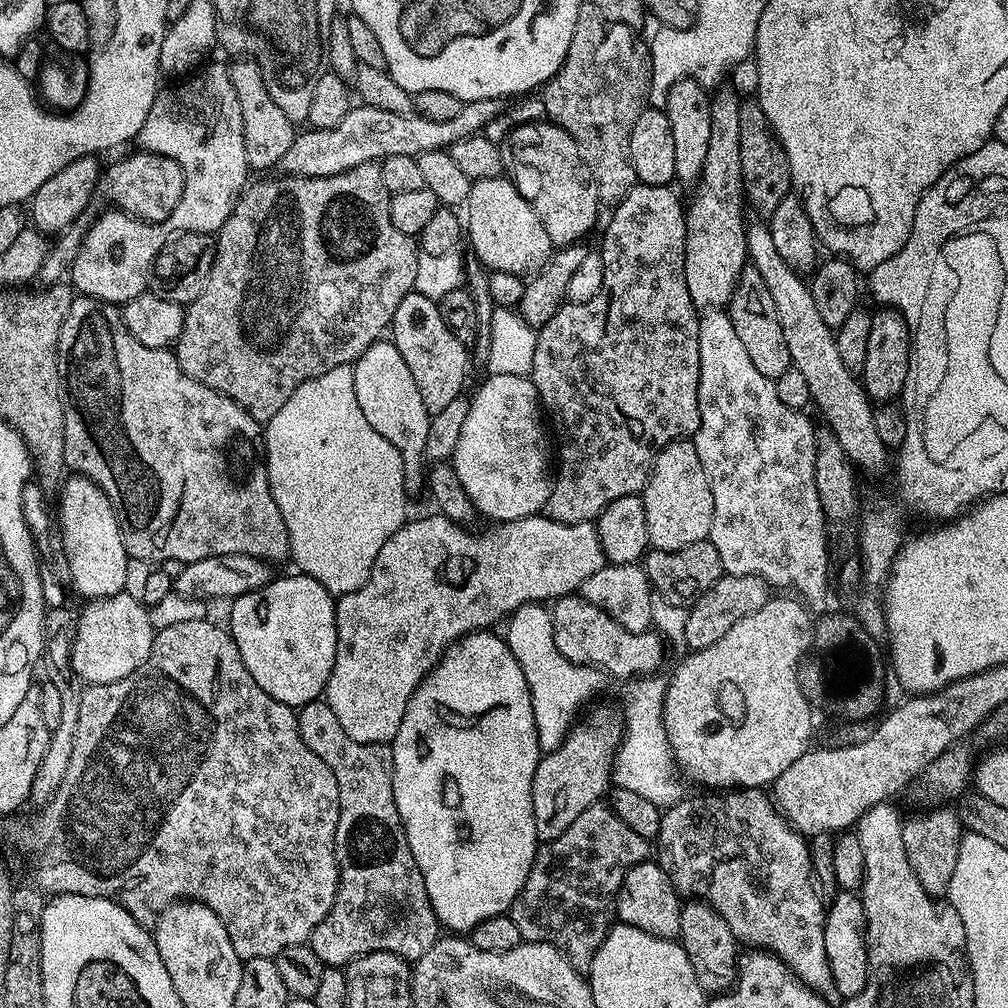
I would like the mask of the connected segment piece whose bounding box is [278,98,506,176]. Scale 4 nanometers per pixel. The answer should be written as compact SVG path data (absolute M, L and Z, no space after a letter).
M500 98L469 100L462 106L461 112L447 122L430 122L430 118L415 114L390 114L390 110L378 110L363 102L357 105L357 108L356 105L349 107L346 118L342 118L336 128L301 131L290 150L282 154L279 171L290 176L333 176L363 164L382 161L394 154L417 157L430 150L443 152L451 149L454 142L462 142L462 138L483 133L484 127L506 107L505 101Z

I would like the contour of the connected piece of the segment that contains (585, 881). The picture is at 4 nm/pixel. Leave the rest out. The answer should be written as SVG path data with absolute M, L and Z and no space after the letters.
M604 802L592 804L558 838L541 843L536 849L530 874L524 883L524 889L516 896L510 909L510 915L522 941L529 944L549 944L564 953L578 970L591 969L594 954L602 946L606 934L611 930L616 914L616 896L620 893L626 874L634 866L649 859L649 841L643 840L611 806Z

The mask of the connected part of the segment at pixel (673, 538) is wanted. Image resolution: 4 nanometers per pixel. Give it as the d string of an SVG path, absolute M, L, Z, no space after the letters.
M691 439L673 440L656 455L642 495L646 506L648 542L652 548L673 552L708 538L714 518L714 494L710 494L710 482L706 478L706 470L702 470L702 462L698 458L695 443Z

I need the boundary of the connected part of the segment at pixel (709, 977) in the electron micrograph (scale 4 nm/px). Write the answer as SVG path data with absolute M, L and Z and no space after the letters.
M692 898L681 907L678 943L686 950L690 966L694 966L696 980L705 993L723 994L735 985L742 952L726 918L722 918L722 914L718 914L707 899Z

